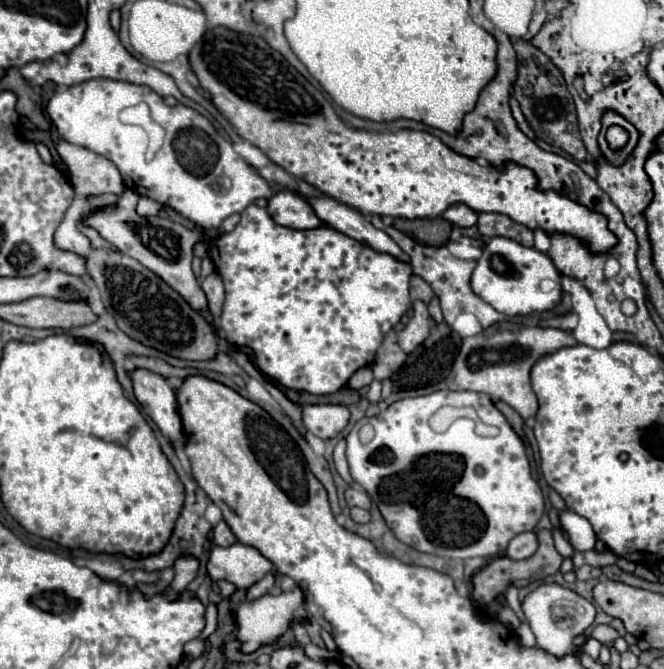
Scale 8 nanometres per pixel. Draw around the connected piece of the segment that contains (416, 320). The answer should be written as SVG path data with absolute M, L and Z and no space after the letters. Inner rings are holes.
M415 301L415 305L413 305L413 317L405 325L405 329L399 331L399 335L397 335L399 347L405 353L411 353L417 345L421 345L427 339L427 335L429 335L427 305L421 303L421 301Z

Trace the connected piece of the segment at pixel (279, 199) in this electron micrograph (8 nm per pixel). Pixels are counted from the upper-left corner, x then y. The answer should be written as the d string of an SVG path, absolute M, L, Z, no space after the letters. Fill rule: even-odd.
M279 191L269 199L267 211L273 215L273 221L291 229L317 229L323 221L317 217L309 201L293 191Z

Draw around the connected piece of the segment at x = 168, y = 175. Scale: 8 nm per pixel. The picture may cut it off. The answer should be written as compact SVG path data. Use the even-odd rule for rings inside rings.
M91 79L89 83L65 86L63 91L51 97L47 113L63 139L69 139L69 143L77 143L81 147L89 147L91 151L97 151L99 155L105 155L117 163L127 189L175 209L203 229L219 227L223 219L233 213L241 213L255 199L269 199L273 195L267 181L253 171L253 167L243 163L243 159L233 151L233 145L213 129L209 119L181 103L173 107L165 105L163 99L145 85ZM125 103L147 103L153 111L153 119L167 131L161 151L151 161L145 159L143 143L139 137L135 137L141 135L141 129L133 131L133 127L119 123L119 113ZM177 161L191 173L187 173ZM223 175L231 179L231 187L225 191L215 187Z

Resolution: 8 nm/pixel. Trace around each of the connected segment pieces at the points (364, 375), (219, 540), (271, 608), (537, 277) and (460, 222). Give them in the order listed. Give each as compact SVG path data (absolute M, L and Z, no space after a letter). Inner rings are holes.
M363 367L361 371L357 371L357 373L349 379L349 387L351 387L351 389L361 389L361 387L369 385L371 381L373 381L371 369L369 369L369 367Z
M219 521L213 529L213 541L215 545L221 545L221 547L227 547L227 545L233 545L237 543L237 537L233 535L233 531L229 529L229 525L225 521Z
M295 587L289 593L263 595L263 597L255 599L253 603L241 603L237 607L237 637L243 643L243 651L251 653L263 643L273 643L279 635L283 635L287 631L287 627L297 617L307 617L307 611L303 605L303 595L301 595L299 587Z
M493 237L487 247L483 249L481 259L477 261L477 267L471 277L473 291L485 299L489 305L493 305L499 313L515 317L515 315L529 315L535 311L551 311L555 309L563 299L561 289L561 273L553 265L551 257L533 249L523 247L513 239L505 237ZM551 279L555 281L555 287L551 291L541 291L541 281Z
M457 203L443 213L443 219L447 219L449 223L453 223L457 227L471 227L477 223L477 213L469 207L465 207L463 203Z

